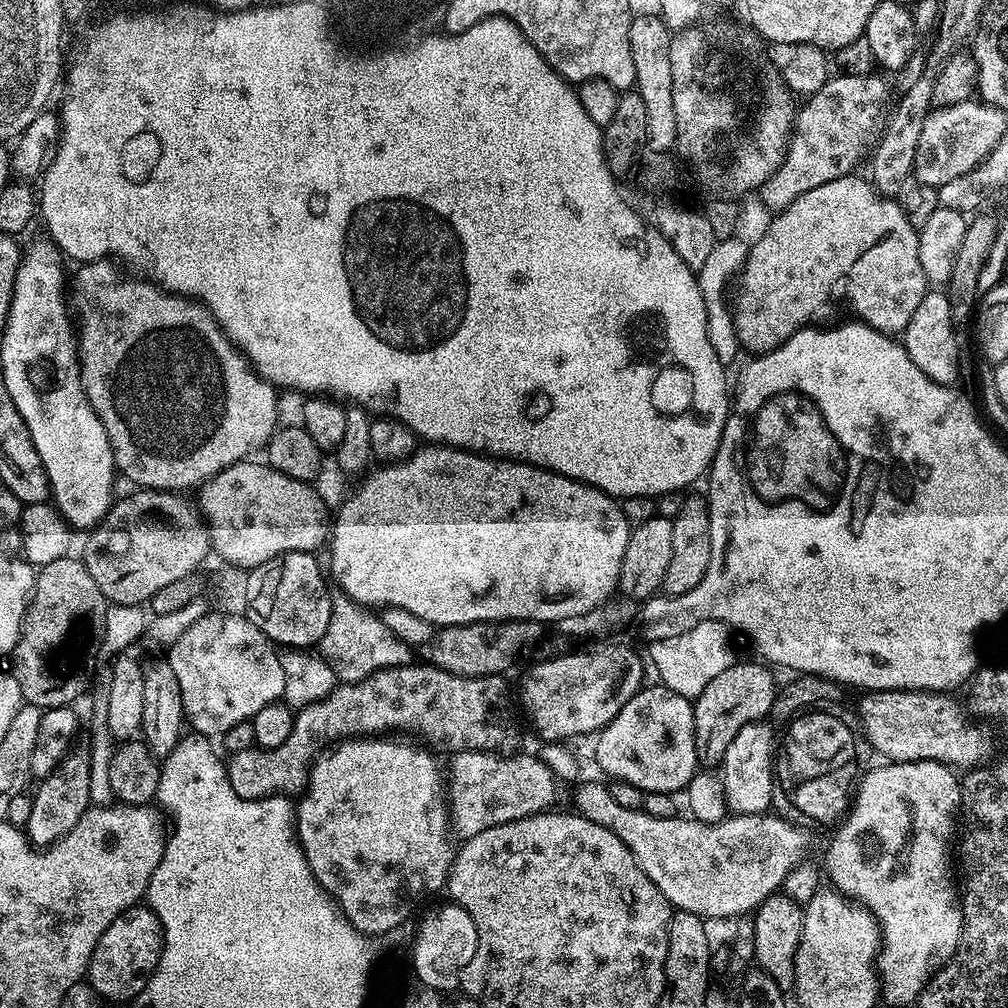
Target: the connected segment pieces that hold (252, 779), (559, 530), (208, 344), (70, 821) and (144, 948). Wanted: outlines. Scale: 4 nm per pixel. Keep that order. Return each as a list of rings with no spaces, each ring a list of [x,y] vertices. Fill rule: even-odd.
[[[411,662],[403,667],[378,669],[376,672],[370,673],[368,677],[364,677],[356,683],[337,683],[333,691],[326,694],[324,699],[306,705],[296,712],[294,730],[290,730],[290,738],[286,738],[286,742],[282,742],[282,746],[278,746],[277,748],[257,748],[253,746],[246,750],[242,750],[241,752],[231,753],[226,767],[228,770],[228,781],[232,787],[232,792],[238,794],[244,800],[262,800],[266,796],[299,797],[308,787],[308,776],[312,770],[314,761],[329,747],[328,740],[334,740],[332,742],[345,742],[359,736],[364,738],[380,738],[385,734],[394,734],[390,732],[405,732],[408,736],[417,736],[418,739],[425,740],[425,742],[429,744],[429,746],[427,745],[429,749],[437,748],[440,752],[448,752],[447,754],[455,754],[458,752],[499,753],[502,750],[499,748],[510,747],[512,739],[516,736],[516,712],[512,709],[512,700],[508,697],[508,684],[504,679],[505,677],[503,675],[459,676],[458,674],[444,672],[440,668],[434,668],[427,662],[421,662],[421,664],[418,664],[418,662]]]
[[[447,446],[421,447],[411,456],[380,469],[381,472],[374,473],[365,482],[364,489],[357,496],[349,495],[339,506],[330,528],[331,579],[359,605],[380,604],[379,606],[410,610],[410,614],[418,614],[418,618],[433,626],[476,624],[480,620],[555,622],[586,614],[587,611],[607,603],[617,591],[630,525],[622,514],[619,503],[607,492],[600,492],[589,484],[581,484],[579,480],[560,476],[557,472],[548,472],[545,468],[535,468],[532,464],[517,462],[512,458],[493,458],[487,454]]]
[[[107,259],[84,262],[79,265],[76,277],[70,280],[70,304],[74,309],[75,319],[78,321],[78,355],[80,358],[80,377],[86,398],[90,406],[94,406],[94,414],[102,422],[102,426],[108,435],[108,441],[112,447],[112,457],[116,463],[119,475],[133,480],[133,485],[144,490],[184,490],[180,488],[192,488],[203,485],[205,480],[211,480],[218,475],[223,468],[229,468],[232,464],[239,464],[245,459],[247,452],[255,448],[263,449],[272,437],[277,427],[276,400],[278,392],[268,381],[263,380],[257,372],[252,371],[251,364],[241,356],[240,349],[225,336],[216,319],[208,313],[203,304],[165,292],[163,288],[149,282],[144,278],[136,280],[123,280],[116,273],[117,265]],[[112,328],[116,331],[116,356],[117,360],[112,364]]]
[[[84,744],[78,746],[68,751],[51,774],[39,781],[40,786],[34,794],[24,825],[25,833],[35,847],[48,847],[56,843],[77,825],[82,814],[91,807],[89,747]]]
[[[147,906],[128,908],[118,918],[114,918],[114,922],[106,926],[106,934],[98,938],[98,946],[94,946],[94,954],[88,963],[87,983],[91,984],[95,992],[105,1001],[132,1002],[151,978],[163,949],[164,928],[151,908]]]

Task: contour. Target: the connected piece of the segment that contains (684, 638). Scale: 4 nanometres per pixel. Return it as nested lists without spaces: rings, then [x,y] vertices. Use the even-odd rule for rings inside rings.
[[[707,620],[698,622],[694,630],[686,630],[682,634],[674,634],[674,638],[662,638],[653,640],[649,646],[649,658],[651,667],[656,667],[656,676],[663,687],[674,690],[674,694],[682,694],[689,698],[695,698],[718,678],[730,666],[737,663],[738,656],[732,649],[733,629],[720,620]]]

